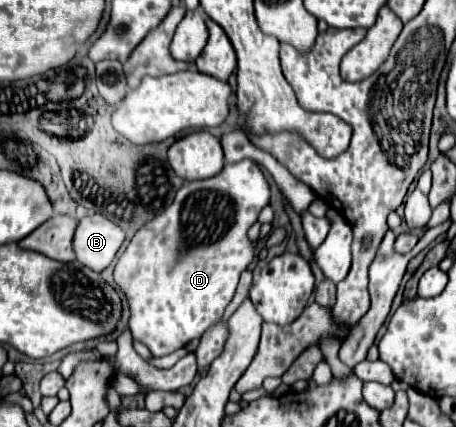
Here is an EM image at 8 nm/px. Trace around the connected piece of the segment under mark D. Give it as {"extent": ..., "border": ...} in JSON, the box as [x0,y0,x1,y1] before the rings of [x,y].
{"extent":[114,159,270,357],"border":[[[252,159],[226,163],[224,169],[210,179],[184,181],[174,203],[134,235],[114,269],[114,281],[126,293],[130,303],[129,329],[134,340],[141,341],[152,355],[160,357],[184,347],[222,319],[224,309],[234,297],[242,271],[256,259],[256,247],[248,239],[248,229],[258,221],[260,211],[268,203],[270,183]]]}

